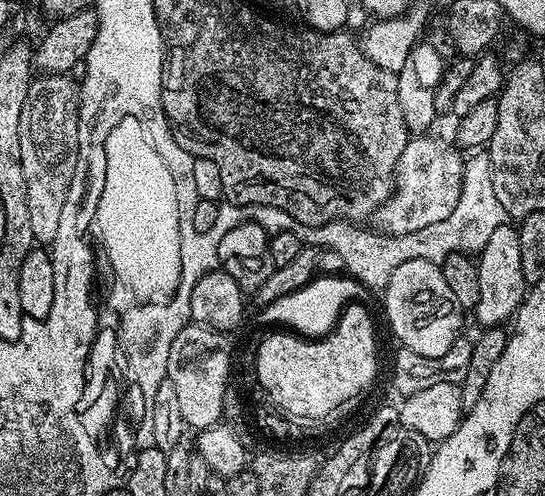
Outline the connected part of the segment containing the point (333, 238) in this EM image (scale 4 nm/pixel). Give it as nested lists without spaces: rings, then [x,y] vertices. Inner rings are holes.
[[[473,199],[457,201],[457,209],[453,209],[445,221],[437,221],[437,225],[425,225],[425,229],[417,229],[417,233],[371,239],[369,232],[358,231],[355,227],[358,226],[351,221],[336,221],[314,228],[310,235],[316,248],[341,253],[343,271],[371,293],[384,291],[389,285],[391,271],[397,269],[397,265],[405,265],[405,261],[424,259],[442,264],[443,259],[450,255],[474,256],[485,245],[484,239],[479,239],[479,235],[473,233]]]

